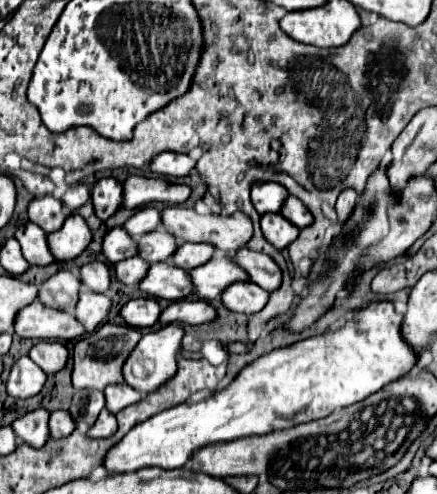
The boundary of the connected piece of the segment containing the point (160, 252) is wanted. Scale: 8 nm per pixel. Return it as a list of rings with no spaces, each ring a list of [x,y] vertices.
[[[157,228],[141,236],[135,244],[137,244],[137,256],[143,258],[147,264],[169,260],[171,252],[175,252],[177,248],[177,242],[173,240],[173,236],[169,236],[169,232],[165,232],[163,228]]]

